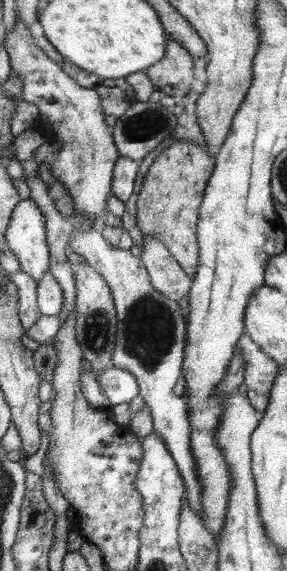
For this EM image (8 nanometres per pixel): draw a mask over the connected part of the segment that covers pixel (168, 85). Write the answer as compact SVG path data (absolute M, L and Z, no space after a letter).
M170 38L164 58L144 73L151 79L156 90L178 99L191 91L191 82L195 78L194 61L181 44Z

